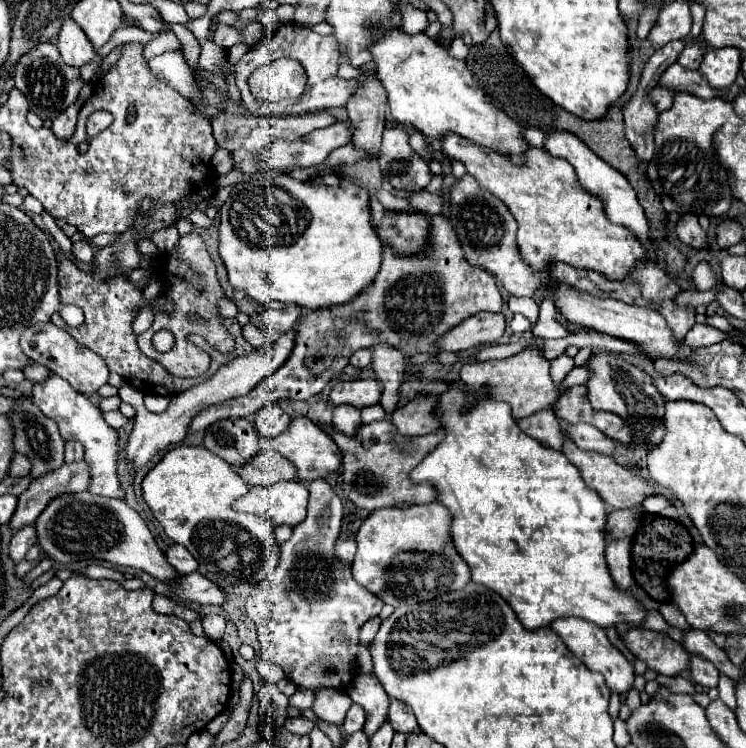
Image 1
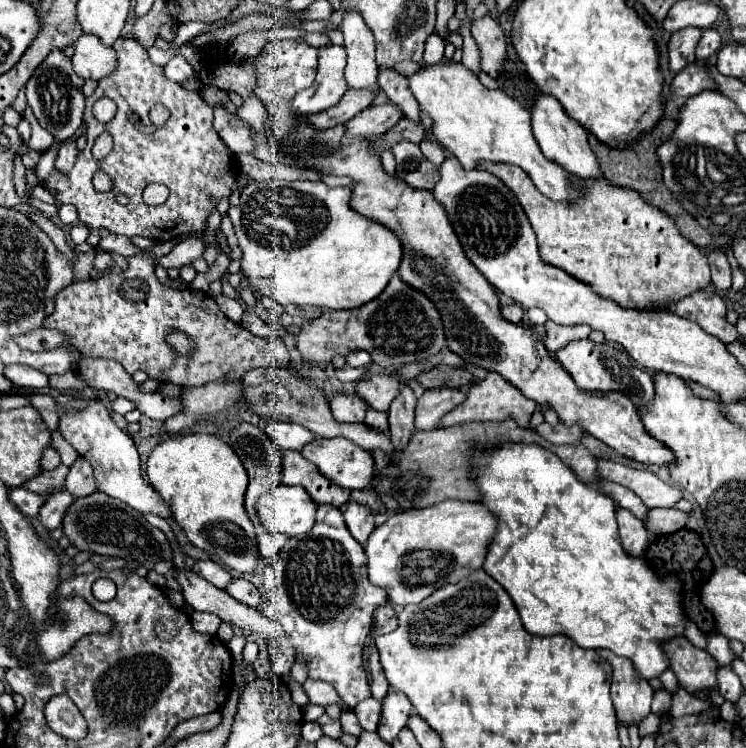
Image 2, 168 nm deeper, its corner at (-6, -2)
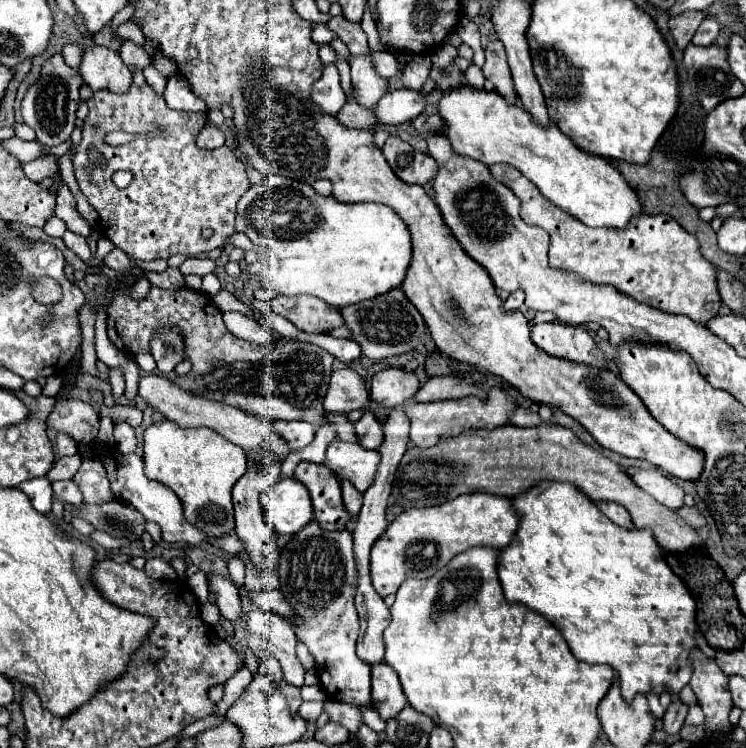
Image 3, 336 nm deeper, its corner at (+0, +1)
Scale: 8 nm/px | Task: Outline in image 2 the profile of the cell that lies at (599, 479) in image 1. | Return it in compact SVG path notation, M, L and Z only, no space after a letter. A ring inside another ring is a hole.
M596 459L598 463L598 477L610 483L618 483L630 491L634 491L642 503L652 507L674 507L682 493L678 487L664 483L652 471L646 469L632 469L622 463L614 463L608 459Z

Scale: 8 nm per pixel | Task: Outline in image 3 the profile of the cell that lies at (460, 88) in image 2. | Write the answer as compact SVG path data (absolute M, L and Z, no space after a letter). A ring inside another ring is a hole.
M472 86L452 88L452 92L444 92L438 112L446 122L444 134L456 154L470 156L486 166L502 162L518 168L548 200L588 226L624 230L632 216L642 212L642 202L638 200L636 190L624 180L612 162L600 156L594 158L576 148L554 122L546 126L536 124L532 114L508 104L498 92L476 90Z

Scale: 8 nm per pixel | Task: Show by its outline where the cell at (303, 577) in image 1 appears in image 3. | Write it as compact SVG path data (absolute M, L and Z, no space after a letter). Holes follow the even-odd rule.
M316 522L294 534L280 552L280 590L292 608L304 618L296 626L296 636L316 658L322 688L336 702L350 706L370 706L370 668L356 656L358 614L354 608L356 562L352 552L352 534L348 530L328 532Z

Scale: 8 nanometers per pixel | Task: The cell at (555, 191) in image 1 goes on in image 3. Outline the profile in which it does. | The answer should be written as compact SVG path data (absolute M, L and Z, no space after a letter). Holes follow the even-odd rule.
M492 164L488 170L520 198L520 216L528 224L540 226L550 234L550 264L554 268L576 272L594 284L612 284L636 302L644 302L672 314L690 316L694 322L704 326L708 320L718 316L722 302L718 294L716 268L702 256L696 236L688 234L670 216L640 214L626 230L590 228L546 200L526 176L516 172L516 168L508 164Z

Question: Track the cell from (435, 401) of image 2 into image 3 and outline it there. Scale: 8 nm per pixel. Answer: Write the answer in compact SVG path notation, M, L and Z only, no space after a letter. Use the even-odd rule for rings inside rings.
M432 376L426 380L426 384L420 386L418 394L414 396L414 402L436 402L446 398L466 398L466 396L476 396L484 400L486 392L468 384L458 376Z

